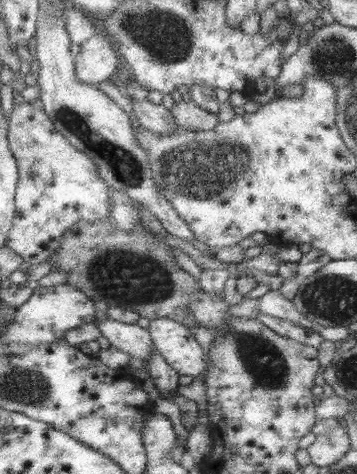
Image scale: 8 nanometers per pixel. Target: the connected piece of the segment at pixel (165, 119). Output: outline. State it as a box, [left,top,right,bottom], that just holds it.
[133,99,179,135]

